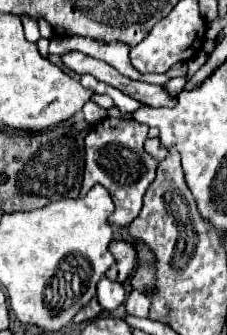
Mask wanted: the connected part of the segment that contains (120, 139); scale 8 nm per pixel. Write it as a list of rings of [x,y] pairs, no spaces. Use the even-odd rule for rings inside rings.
[[[106,118],[94,124],[86,136],[86,168],[84,168],[84,184],[80,196],[86,196],[94,184],[102,184],[114,198],[116,210],[110,216],[112,224],[128,226],[142,208],[144,192],[156,176],[158,162],[144,152],[144,142],[148,136],[148,126],[136,120],[116,120]]]

